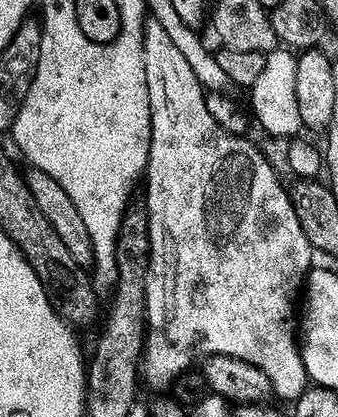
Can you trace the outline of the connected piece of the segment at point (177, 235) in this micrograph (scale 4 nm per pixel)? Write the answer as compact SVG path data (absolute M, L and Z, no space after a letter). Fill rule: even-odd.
M152 16L145 19L142 28L142 55L144 56L144 80L148 84L148 100L150 101L150 159L148 159L148 161L146 162L146 169L144 171L144 186L146 182L146 207L144 207L144 213L149 219L150 248L148 255L148 263L150 262L150 267L147 268L146 274L144 273L145 325L148 327L148 329L145 331L145 349L142 351L140 363L141 377L143 379L146 377L147 384L150 385L152 389L154 389L154 392L162 392L173 385L175 378L180 377L183 372L188 369L191 369L191 367L195 365L194 357L196 357L197 354L200 354L199 356L227 354L228 356L232 357L249 359L252 364L258 365L259 368L263 370L264 375L268 376L268 380L271 381L271 384L273 386L273 393L275 395L278 396L279 394L280 397L287 398L287 400L299 398L299 396L306 391L308 385L308 377L305 370L304 360L302 359L300 342L299 339L296 337L296 326L294 330L294 301L296 301L297 298L299 301L300 291L303 289L304 283L307 279L307 274L312 269L312 262L310 262L310 254L312 255L310 238L308 236L304 236L304 228L300 228L300 220L296 216L293 204L290 202L290 196L287 187L285 185L282 187L282 182L280 179L278 179L277 172L274 171L272 167L270 167L269 160L266 159L265 156L262 155L261 152L258 151L257 148L254 147L248 139L241 138L240 135L234 134L238 132L235 132L233 129L220 125L220 123L216 120L216 116L214 116L212 112L208 110L208 104L206 103L206 95L208 91L206 87L200 84L200 80L196 78L196 72L192 70L192 64L190 63L190 58L188 57L188 54L185 54L185 52L182 51L181 48L177 45L179 45L179 43L175 40L175 38L173 38L172 36L168 36L168 32L164 28L164 24L160 24Z

